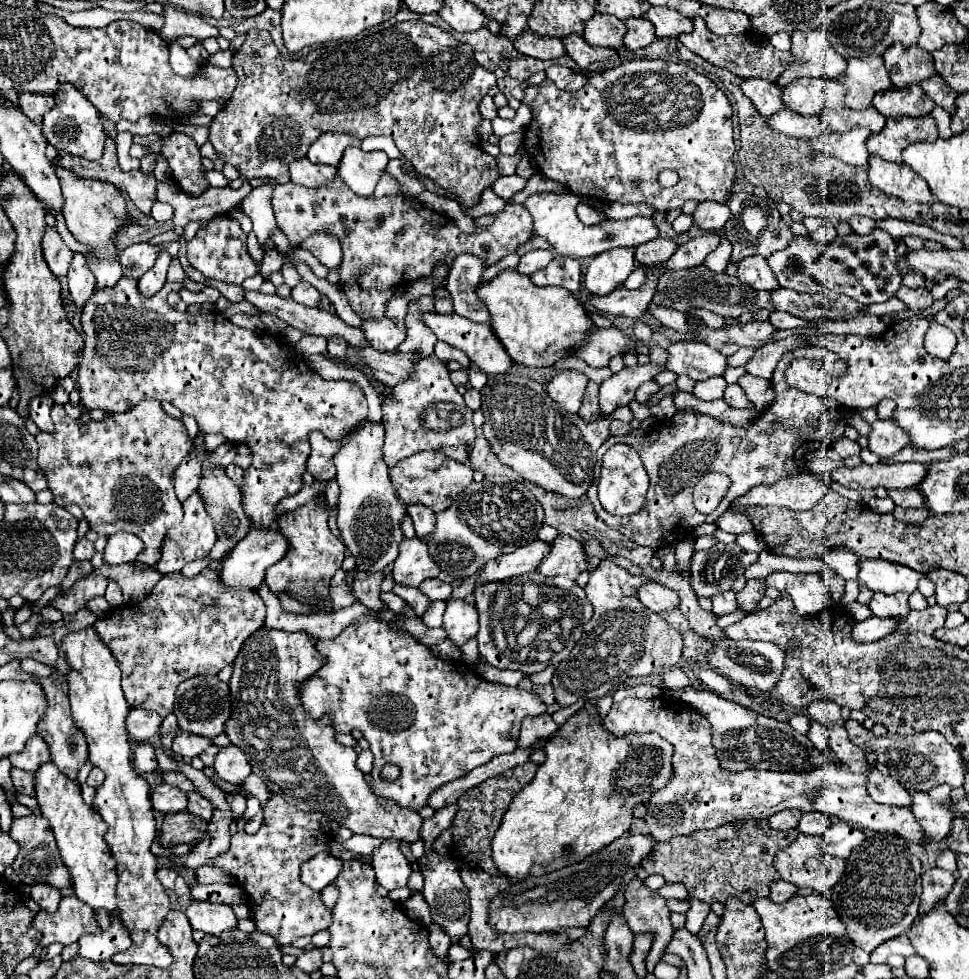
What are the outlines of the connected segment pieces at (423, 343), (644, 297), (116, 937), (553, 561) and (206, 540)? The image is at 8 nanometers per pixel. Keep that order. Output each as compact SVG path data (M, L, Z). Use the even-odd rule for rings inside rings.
M420 297L416 301L408 303L406 313L406 331L408 337L402 343L402 353L420 353L420 357L428 357L434 353L434 343L438 341L436 335L420 321L420 311L432 311L434 309L434 297Z
M648 267L648 283L637 290L627 290L623 287L615 289L612 293L600 297L600 295L590 295L590 303L594 309L600 313L612 313L612 315L624 315L634 321L642 319L642 315L648 309L648 303L656 291L656 279L662 275L664 269L654 269Z
M119 914L112 919L110 929L102 933L83 935L78 939L78 955L90 961L108 961L114 953L130 947L130 935L124 931Z
M558 535L550 547L550 553L540 561L536 571L546 577L566 575L576 581L584 569L588 569L588 563L582 545L572 537Z
M194 491L184 503L184 519L180 525L172 527L164 541L162 541L162 547L160 547L160 559L156 561L156 567L146 567L146 565L138 565L138 561L134 561L132 565L138 569L138 571L146 571L146 569L154 569L158 573L172 573L172 571L180 571L186 563L194 561L194 559L204 559L208 557L210 549L214 547L216 543L216 531L214 531L214 521L212 517L208 515L206 507L204 507L204 499L200 495L200 491Z

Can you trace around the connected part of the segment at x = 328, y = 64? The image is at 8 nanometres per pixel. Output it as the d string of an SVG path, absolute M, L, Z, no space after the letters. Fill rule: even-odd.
M404 21L356 41L320 45L304 59L292 61L280 55L268 31L252 29L246 33L244 45L234 53L232 67L238 73L236 95L232 103L212 119L208 141L224 163L236 167L242 179L272 177L278 183L288 183L288 165L306 157L308 147L328 131L348 133L356 139L388 135L418 173L452 189L462 199L462 205L472 207L480 201L482 191L492 187L498 179L496 159L482 151L478 143L478 127L482 123L478 105L488 89L496 85L496 75L476 65L472 55L470 45L456 41L442 29Z

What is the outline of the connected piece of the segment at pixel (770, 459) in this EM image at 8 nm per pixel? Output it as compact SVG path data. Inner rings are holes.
M802 347L790 353L784 353L778 361L771 379L772 387L776 391L776 403L764 411L758 421L750 429L732 427L728 423L722 423L710 415L682 415L676 413L670 421L664 421L656 425L656 429L646 431L644 435L624 435L624 437L608 437L602 447L598 449L598 463L596 471L602 465L602 455L616 443L626 443L634 447L646 465L648 477L650 477L650 489L644 507L632 515L632 517L614 517L606 513L598 501L596 495L596 481L588 489L588 497L598 516L610 527L632 539L638 545L658 547L662 543L674 543L684 539L684 535L692 533L692 529L700 523L712 523L722 513L728 511L730 503L748 493L752 487L760 483L774 483L782 477L788 477L796 469L804 469L806 453L830 447L844 435L846 421L842 417L842 411L836 401L828 397L818 397L810 393L800 393L796 387L790 387L784 380L784 371L794 359L808 358L820 360L823 368L830 376L840 377L844 373L844 361L824 347ZM710 471L732 475L732 485L728 487L726 495L722 497L720 505L708 513L702 515L696 511L692 503L692 489L698 483L698 479Z

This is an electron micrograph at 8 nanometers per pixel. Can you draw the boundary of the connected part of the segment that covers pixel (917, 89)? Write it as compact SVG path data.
M912 85L906 89L882 91L872 99L872 107L880 111L886 119L900 121L904 117L926 117L932 113L934 103L922 91L920 85Z

